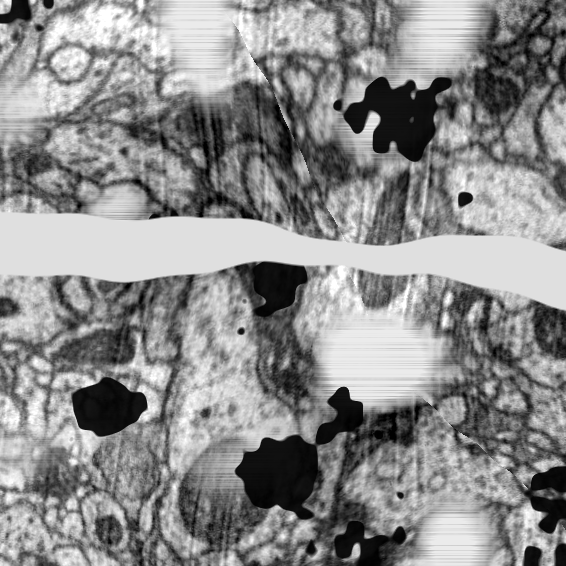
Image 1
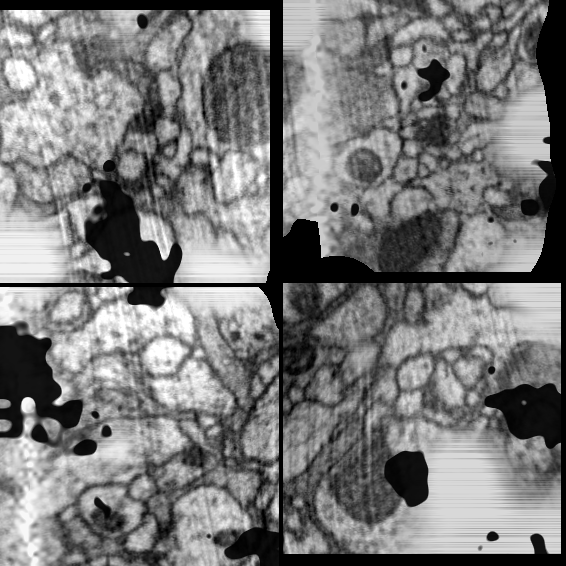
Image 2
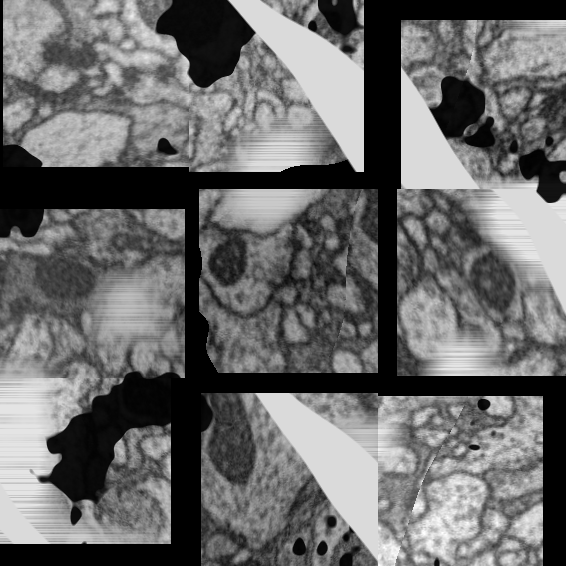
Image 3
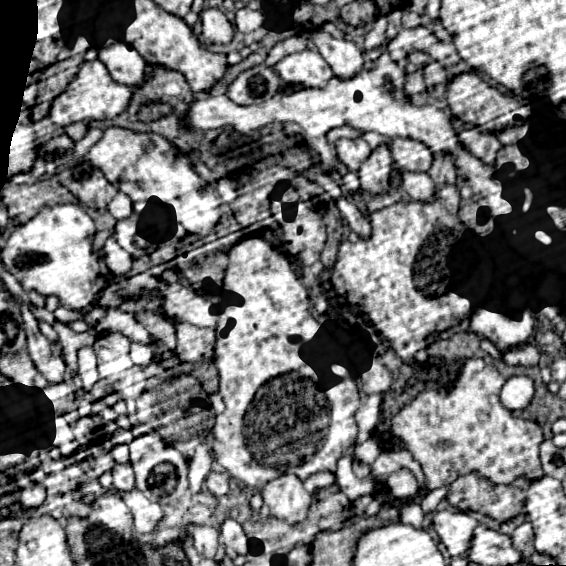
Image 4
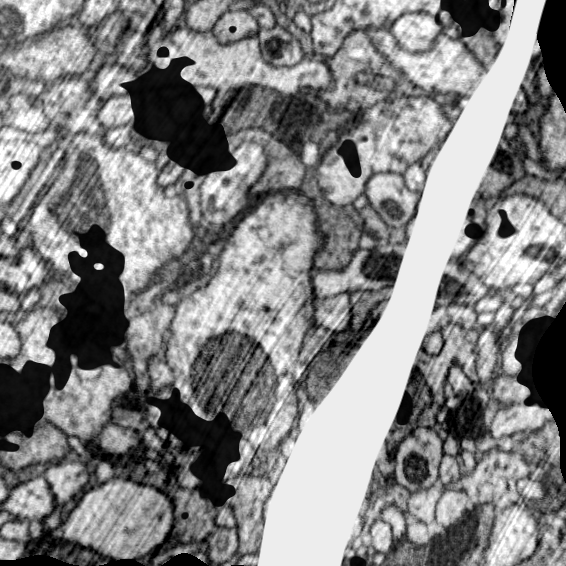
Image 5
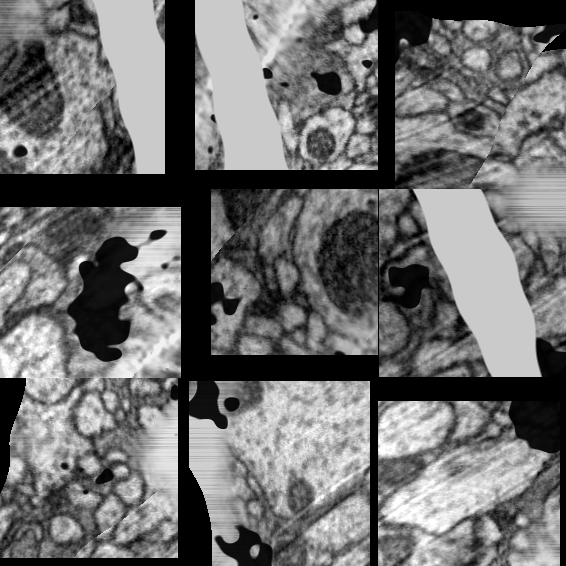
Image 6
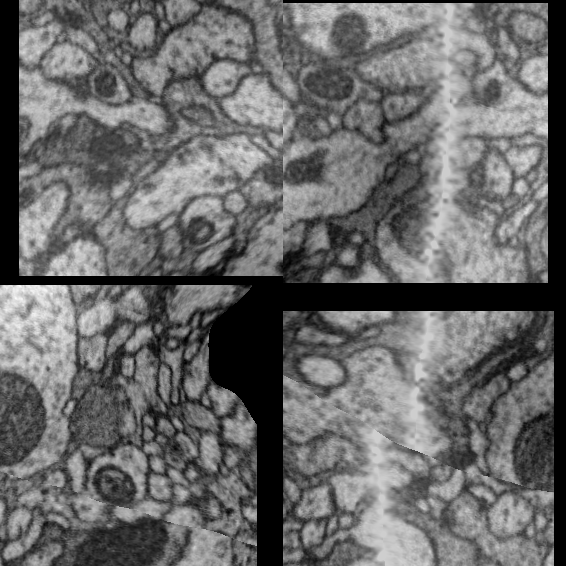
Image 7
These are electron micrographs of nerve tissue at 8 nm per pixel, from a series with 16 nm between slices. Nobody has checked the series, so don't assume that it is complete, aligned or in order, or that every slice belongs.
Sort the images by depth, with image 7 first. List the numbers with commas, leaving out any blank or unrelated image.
7, 4, 2, 6, 5, 1, 3

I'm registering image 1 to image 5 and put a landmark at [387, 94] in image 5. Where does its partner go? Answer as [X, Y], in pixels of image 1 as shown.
[102, 116]

